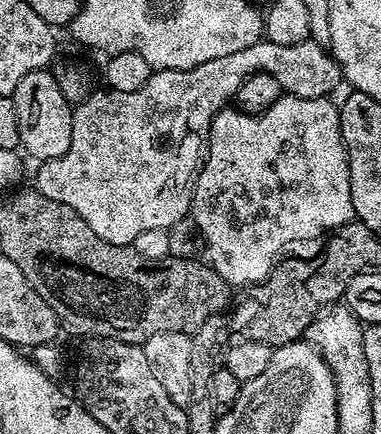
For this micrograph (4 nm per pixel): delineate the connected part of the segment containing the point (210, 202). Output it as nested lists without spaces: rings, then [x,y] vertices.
[[[284,95],[280,101],[273,103],[269,111],[264,113],[243,113],[238,107],[228,107],[222,109],[213,119],[211,124],[211,134],[207,136],[207,148],[203,159],[203,165],[199,168],[199,174],[195,180],[195,190],[191,200],[190,220],[195,220],[195,225],[199,228],[199,233],[203,236],[203,245],[207,248],[205,260],[225,283],[232,287],[250,287],[258,285],[268,277],[280,260],[282,251],[286,245],[291,245],[294,241],[311,241],[314,237],[322,238],[330,234],[331,230],[349,223],[355,217],[353,207],[353,195],[349,191],[349,163],[347,162],[347,152],[343,150],[343,140],[341,139],[341,127],[339,126],[339,105],[334,100],[326,97],[317,99],[301,99]]]

